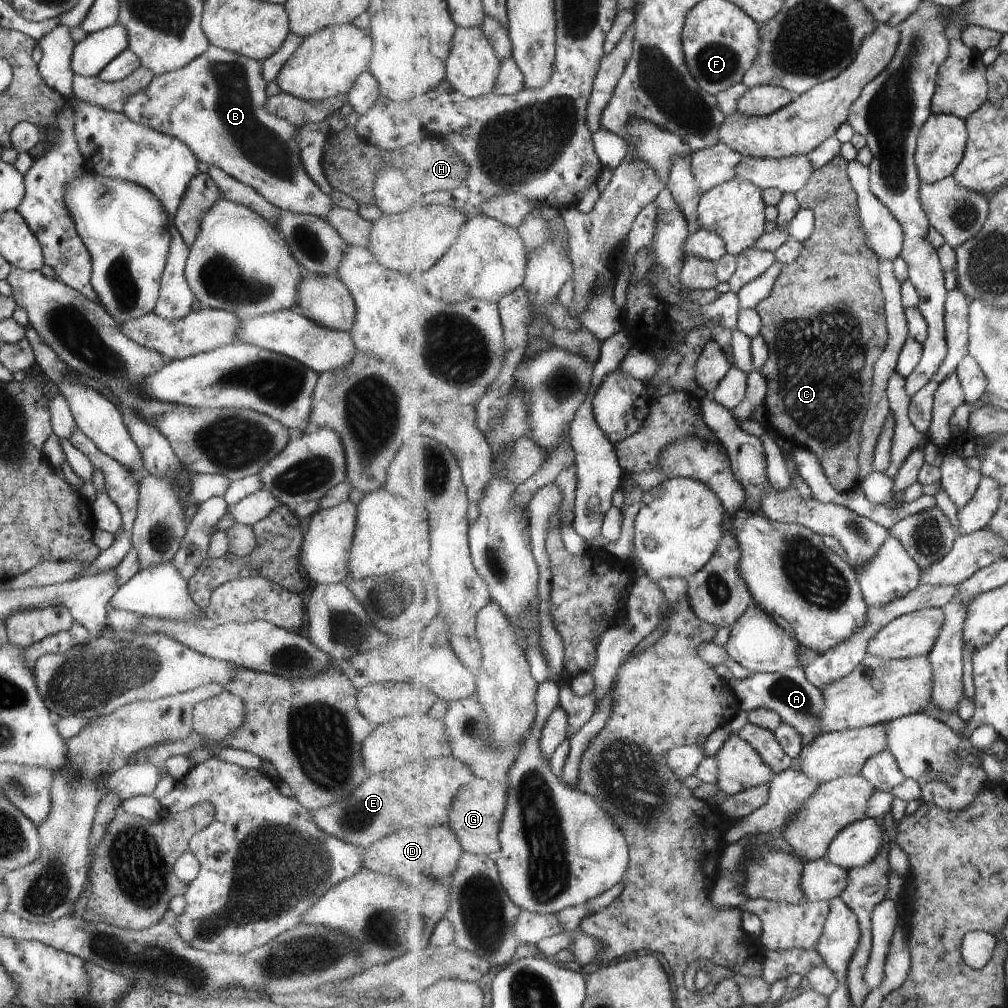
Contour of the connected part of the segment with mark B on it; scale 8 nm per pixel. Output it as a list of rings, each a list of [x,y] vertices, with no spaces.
[[[209,45],[207,50],[185,66],[153,77],[143,91],[129,95],[123,103],[122,113],[134,123],[184,142],[199,163],[220,168],[279,210],[323,219],[331,208],[330,198],[303,170],[300,150],[294,141],[297,127],[262,108],[266,94],[261,67],[262,61]]]

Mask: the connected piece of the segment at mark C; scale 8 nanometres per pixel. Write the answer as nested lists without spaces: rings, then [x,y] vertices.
[[[837,156],[827,166],[815,170],[807,186],[796,192],[801,208],[815,213],[815,230],[803,243],[802,255],[794,263],[784,265],[773,294],[757,308],[762,318],[760,335],[767,341],[770,352],[761,370],[768,382],[765,405],[769,428],[776,429],[795,446],[814,452],[820,458],[831,486],[841,492],[857,488],[859,482],[858,456],[862,426],[872,399],[874,366],[890,337],[886,323],[886,296],[880,283],[880,260],[866,241],[858,194],[847,178],[847,166],[849,161]]]

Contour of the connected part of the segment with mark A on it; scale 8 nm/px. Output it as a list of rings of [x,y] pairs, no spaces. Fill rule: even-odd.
[[[717,665],[717,670],[719,670],[719,674],[723,674],[723,678],[727,678],[727,682],[733,687],[743,711],[749,712],[764,708],[777,712],[781,715],[783,723],[793,726],[802,736],[803,747],[811,745],[820,735],[822,712],[827,708],[826,698],[819,687],[811,684],[803,668],[795,667],[776,673],[751,672],[744,680],[735,680],[731,670],[725,666]]]

